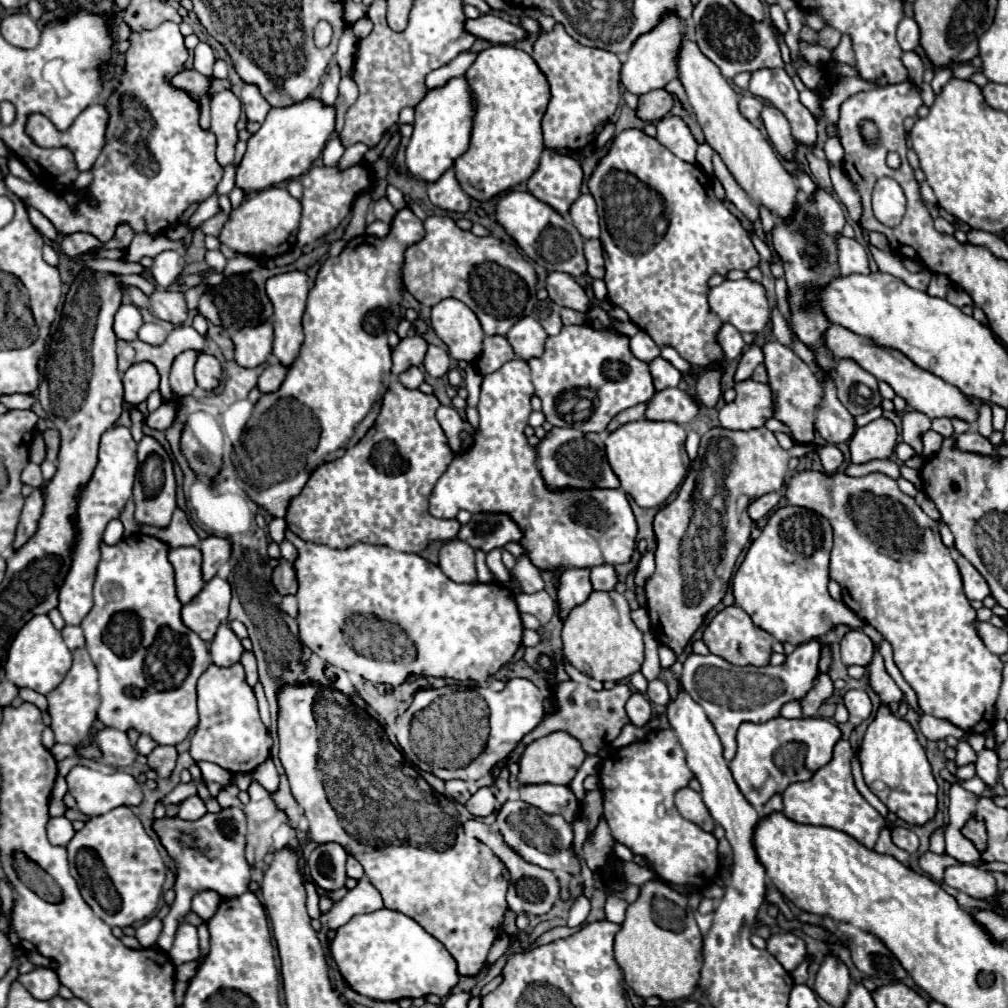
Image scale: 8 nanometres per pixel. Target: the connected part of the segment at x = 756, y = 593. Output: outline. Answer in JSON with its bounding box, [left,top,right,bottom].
[733,506,863,646]

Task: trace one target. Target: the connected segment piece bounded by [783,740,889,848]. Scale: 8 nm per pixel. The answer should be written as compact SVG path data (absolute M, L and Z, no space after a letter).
M839 740L833 748L831 762L819 768L811 776L811 780L795 782L787 786L787 790L783 792L783 804L785 804L783 814L799 824L811 822L811 824L821 824L821 826L841 830L849 834L851 838L855 838L857 842L861 842L863 846L873 848L879 838L879 832L883 828L889 828L889 824L855 788L855 782L851 776L851 764L849 764L851 756L853 756L853 748L849 740Z

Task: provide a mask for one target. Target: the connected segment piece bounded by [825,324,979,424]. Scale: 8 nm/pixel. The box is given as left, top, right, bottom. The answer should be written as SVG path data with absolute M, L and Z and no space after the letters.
M833 324L827 334L825 334L825 342L827 342L827 348L837 356L837 358L849 358L849 360L855 360L861 368L865 368L867 372L871 372L877 380L883 380L887 382L897 396L905 398L907 404L923 414L927 414L929 418L941 418L941 416L947 416L947 418L959 418L959 420L965 420L965 422L977 422L979 418L979 408L977 404L973 404L957 386L937 378L935 374L927 372L927 370L921 370L919 366L915 366L905 354L901 354L899 350L893 350L893 348L885 348L885 346L877 346L871 338L865 338L865 336L859 336L843 326L837 326Z

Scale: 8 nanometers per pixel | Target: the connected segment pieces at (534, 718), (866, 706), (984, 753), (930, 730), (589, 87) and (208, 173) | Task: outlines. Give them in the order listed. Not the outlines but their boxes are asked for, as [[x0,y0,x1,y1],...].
[[426,678,545,782],[843,690,873,720],[969,734,999,788],[919,716,965,740],[533,24,621,152],[5,22,223,242]]

